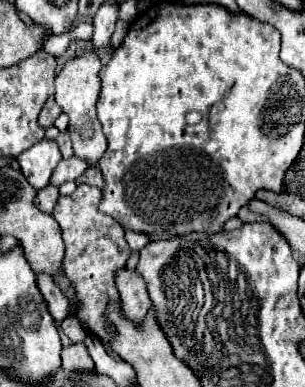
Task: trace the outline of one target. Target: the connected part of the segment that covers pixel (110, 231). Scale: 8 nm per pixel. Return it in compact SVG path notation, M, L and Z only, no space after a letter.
M77 185L71 195L59 195L57 205L53 209L53 219L61 227L61 235L65 241L65 275L75 287L79 301L83 303L79 311L79 319L85 329L91 329L103 343L111 341L111 331L107 329L107 319L103 315L107 303L119 299L115 287L115 271L127 263L131 253L125 241L125 229L115 223L109 215L99 211L101 191L91 185Z

